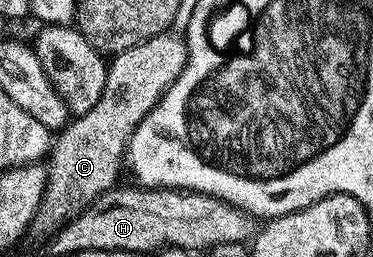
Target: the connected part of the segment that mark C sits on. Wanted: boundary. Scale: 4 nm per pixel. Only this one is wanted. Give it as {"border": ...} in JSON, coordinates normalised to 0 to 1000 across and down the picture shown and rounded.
{"border":[[[480,125],[426,128],[338,198],[308,210],[287,241],[290,288],[284,339],[273,339],[273,370],[263,370],[263,401],[241,416],[241,432],[196,451],[190,471],[142,545],[134,607],[126,615],[129,708],[113,759],[113,790],[83,887],[107,907],[134,914],[190,844],[204,844],[247,786],[263,778],[284,739],[314,716],[311,685],[322,673],[322,642],[335,638],[343,560],[359,510],[397,455],[397,436],[416,424],[442,354],[477,307],[477,292],[504,241],[504,163]]]}

